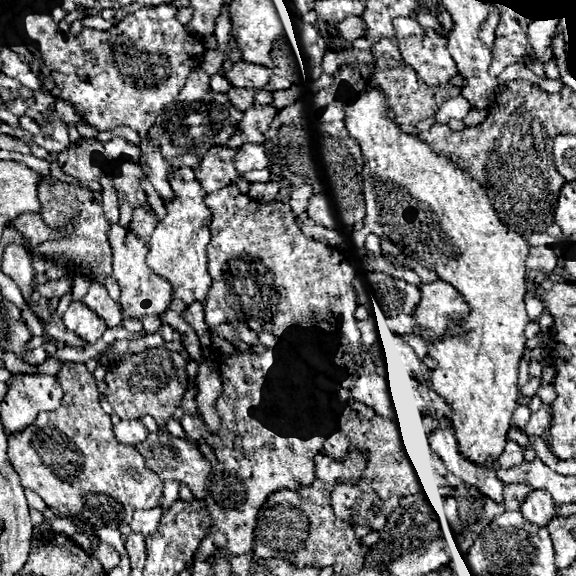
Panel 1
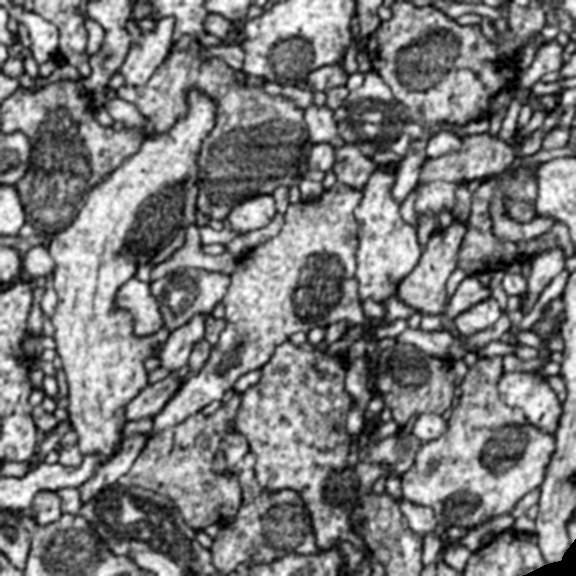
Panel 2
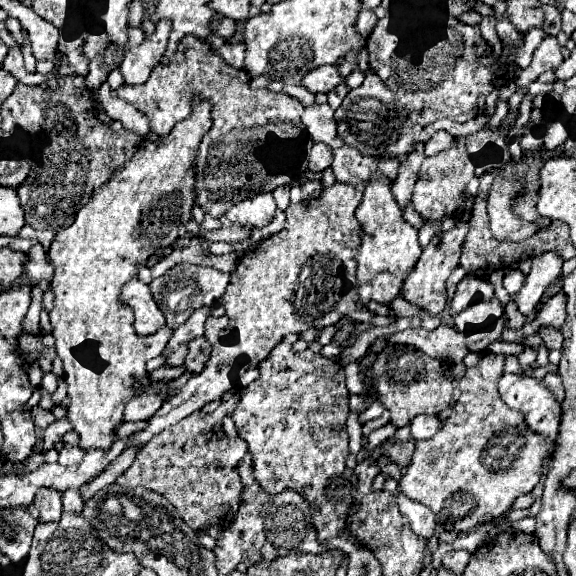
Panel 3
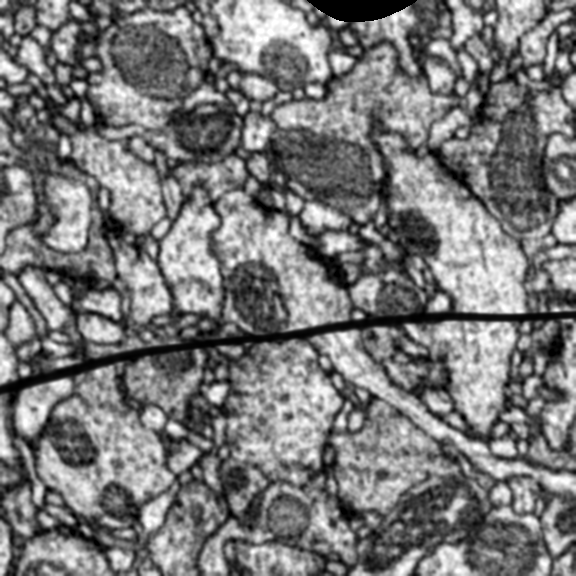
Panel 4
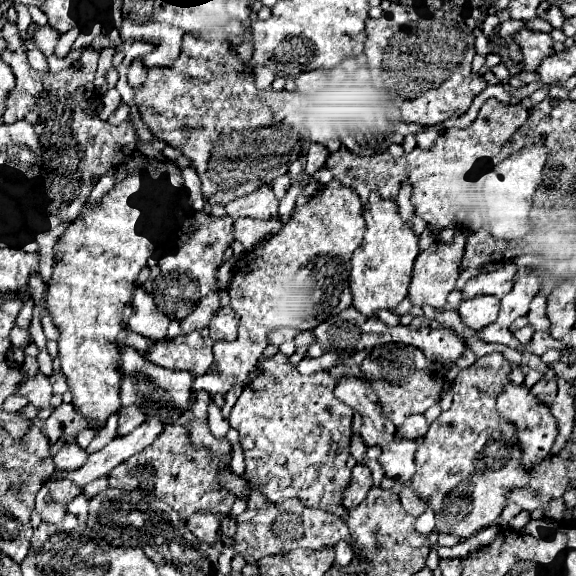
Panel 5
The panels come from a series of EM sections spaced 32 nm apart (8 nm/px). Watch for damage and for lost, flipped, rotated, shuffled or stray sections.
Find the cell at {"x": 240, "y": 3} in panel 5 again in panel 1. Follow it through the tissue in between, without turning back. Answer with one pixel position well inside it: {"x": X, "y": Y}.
{"x": 332, "y": 10}

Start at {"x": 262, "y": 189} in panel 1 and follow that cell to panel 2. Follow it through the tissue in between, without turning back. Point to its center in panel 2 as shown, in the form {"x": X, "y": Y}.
{"x": 310, "y": 191}

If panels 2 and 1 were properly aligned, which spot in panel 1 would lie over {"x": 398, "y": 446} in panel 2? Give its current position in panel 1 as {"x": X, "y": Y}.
{"x": 167, "y": 449}

